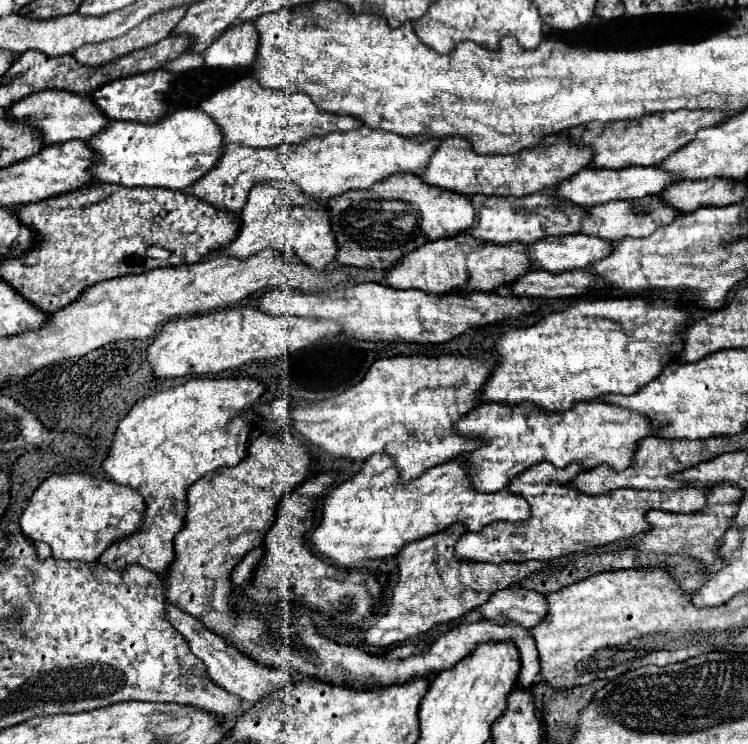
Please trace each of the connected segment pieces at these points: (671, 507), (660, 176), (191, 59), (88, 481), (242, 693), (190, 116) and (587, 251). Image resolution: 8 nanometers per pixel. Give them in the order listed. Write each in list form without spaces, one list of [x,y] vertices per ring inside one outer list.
[[[540,462],[508,484],[512,492],[522,494],[532,508],[532,518],[526,522],[494,522],[482,528],[480,532],[466,532],[458,544],[456,554],[464,560],[474,562],[519,563],[528,560],[550,561],[566,554],[582,552],[586,548],[612,544],[624,538],[632,538],[650,528],[646,522],[648,510],[664,512],[700,512],[706,508],[706,492],[700,488],[682,488],[682,490],[656,490],[656,492],[638,492],[632,488],[612,490],[608,494],[590,496],[574,490],[568,482],[574,480],[582,470],[578,464],[556,468],[548,462]]]
[[[586,168],[580,170],[574,178],[562,182],[556,190],[556,196],[562,200],[570,200],[580,206],[598,206],[606,204],[610,200],[630,200],[630,198],[642,198],[648,194],[662,194],[670,184],[674,182],[674,176],[670,172],[664,172],[664,168],[624,168],[624,172],[608,172],[598,168]]]
[[[184,53],[175,60],[172,60],[164,66],[165,70],[178,73],[192,68],[204,65],[204,59],[201,53]]]
[[[80,472],[54,474],[46,478],[30,498],[20,526],[26,538],[46,542],[56,560],[94,562],[110,544],[140,530],[144,510],[144,498],[128,486]]]
[[[166,604],[166,620],[184,636],[184,640],[188,642],[192,654],[196,658],[200,658],[204,664],[206,664],[206,670],[208,670],[208,676],[220,686],[224,688],[226,692],[230,694],[236,694],[238,698],[246,700],[248,704],[256,704],[260,702],[264,696],[270,696],[272,692],[276,692],[276,688],[284,688],[288,686],[288,674],[282,672],[280,668],[274,670],[274,668],[266,668],[266,666],[260,666],[256,664],[254,660],[242,656],[234,646],[230,646],[222,636],[214,634],[212,630],[208,630],[198,618],[190,616],[188,612],[180,610],[176,604]]]
[[[200,108],[176,110],[156,124],[110,122],[106,130],[88,140],[98,154],[92,174],[106,184],[122,186],[162,186],[186,190],[208,174],[224,152],[224,134],[216,122]]]
[[[570,234],[560,238],[544,238],[528,246],[532,268],[544,268],[548,272],[564,272],[586,268],[594,260],[608,256],[612,244],[596,236]]]

